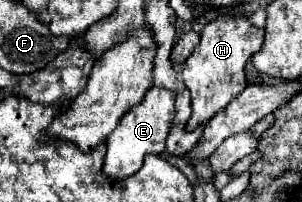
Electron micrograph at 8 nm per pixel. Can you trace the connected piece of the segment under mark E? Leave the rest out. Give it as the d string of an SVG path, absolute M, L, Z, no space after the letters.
M150 87L148 93L144 95L142 103L138 103L136 107L132 107L126 117L122 117L122 121L118 123L118 127L112 131L112 135L106 139L106 159L102 165L102 171L110 177L110 179L126 179L130 175L134 175L140 167L146 155L150 153L164 153L166 149L166 137L170 131L170 125L174 121L174 91L168 89L158 89L158 87Z

